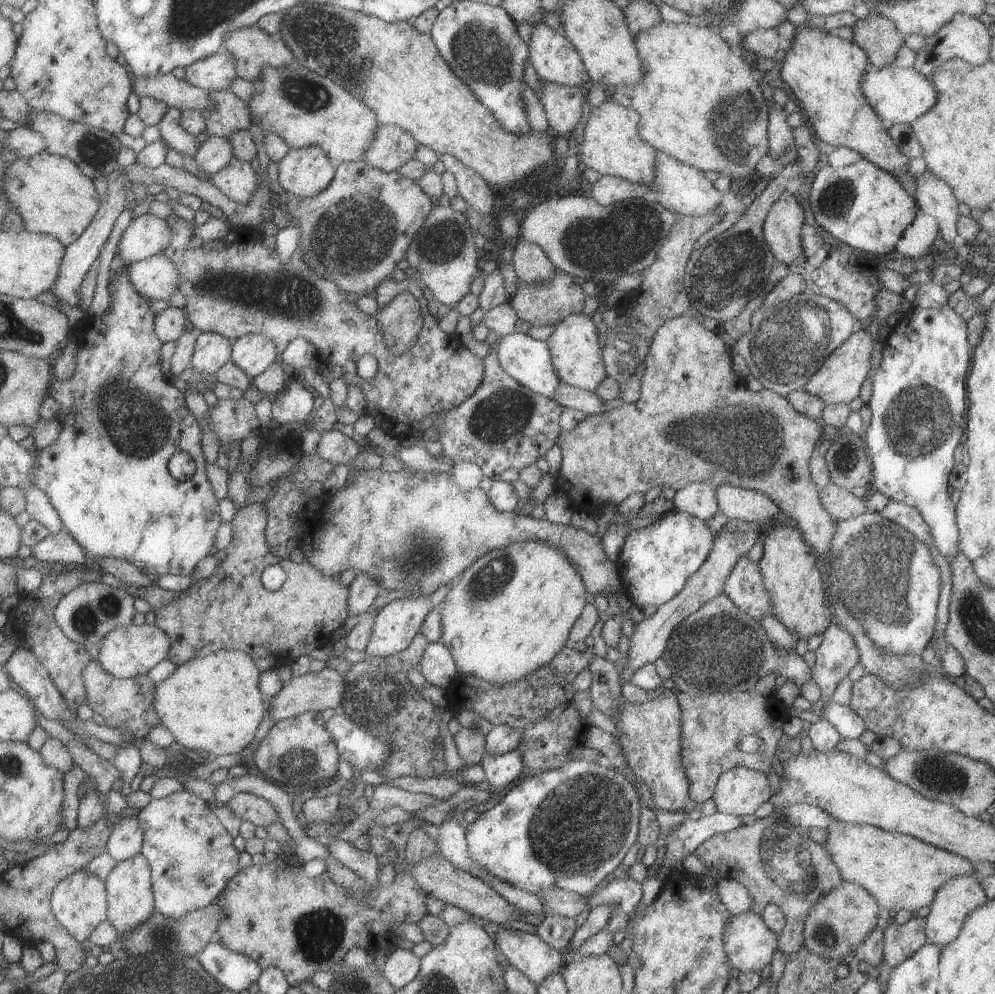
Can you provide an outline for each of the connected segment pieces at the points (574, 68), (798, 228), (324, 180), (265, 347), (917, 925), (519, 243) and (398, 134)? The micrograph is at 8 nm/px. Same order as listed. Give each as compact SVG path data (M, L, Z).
M544 23L533 25L529 44L529 60L543 82L581 88L587 88L591 84L580 53L573 48L573 44L566 38L566 35L562 36Z
M784 191L772 204L763 224L763 233L775 259L789 266L804 254L802 227L804 208L789 191Z
M307 146L289 149L278 166L280 186L291 198L310 198L328 188L336 169L320 148Z
M245 334L232 342L231 360L253 379L277 360L274 342L264 335Z
M912 917L905 924L894 922L884 930L884 936L883 960L894 968L926 944L925 918Z
M518 238L513 243L512 264L519 280L528 284L540 284L554 278L557 268L550 262L543 248L524 238Z
M378 124L376 136L372 138L362 160L384 172L397 171L415 158L418 145L412 134L400 126Z

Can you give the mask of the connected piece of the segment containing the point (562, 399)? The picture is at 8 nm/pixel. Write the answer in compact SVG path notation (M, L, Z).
M560 383L558 386L554 402L560 404L563 409L574 408L574 410L580 410L588 416L608 411L606 402L600 400L593 392L566 383Z

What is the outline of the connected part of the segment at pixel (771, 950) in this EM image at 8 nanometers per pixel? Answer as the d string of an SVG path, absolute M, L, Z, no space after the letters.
M757 912L731 916L724 930L724 950L730 966L744 972L762 972L776 954L777 933L770 930Z

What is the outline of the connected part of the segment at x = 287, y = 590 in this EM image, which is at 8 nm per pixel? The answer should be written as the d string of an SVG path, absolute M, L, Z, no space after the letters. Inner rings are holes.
M263 503L237 507L231 523L233 539L225 549L225 560L219 562L214 574L194 580L186 590L180 592L180 598L155 611L155 625L165 631L170 639L167 658L178 667L192 658L200 658L218 650L240 650L250 656L261 672L264 672L274 671L281 665L292 665L304 655L310 654L314 648L332 644L331 633L343 626L349 616L349 586L342 584L337 578L320 574L306 559L298 564L286 555L273 555L264 534L268 514ZM272 564L283 568L286 579L279 590L269 592L262 585L260 576L264 568Z

